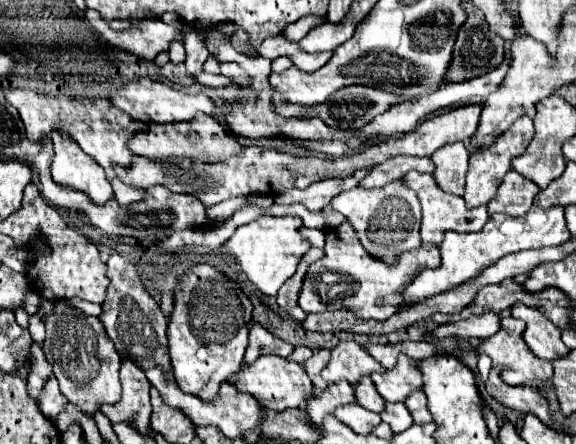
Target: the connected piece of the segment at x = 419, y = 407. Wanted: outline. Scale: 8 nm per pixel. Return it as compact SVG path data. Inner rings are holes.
M413 391L405 399L405 405L407 405L407 409L409 409L409 413L411 413L415 423L429 423L429 421L433 421L431 413L427 409L427 399L425 399L423 391Z

